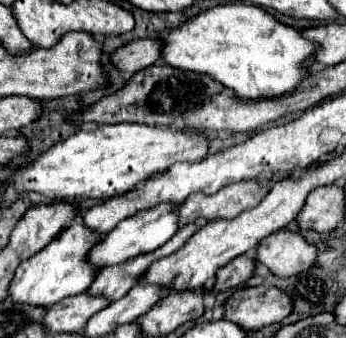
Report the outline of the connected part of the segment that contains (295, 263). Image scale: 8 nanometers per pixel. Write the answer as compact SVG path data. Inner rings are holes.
M278 230L262 238L256 248L254 262L266 266L274 276L288 278L308 270L316 260L316 248L306 244L300 234Z

